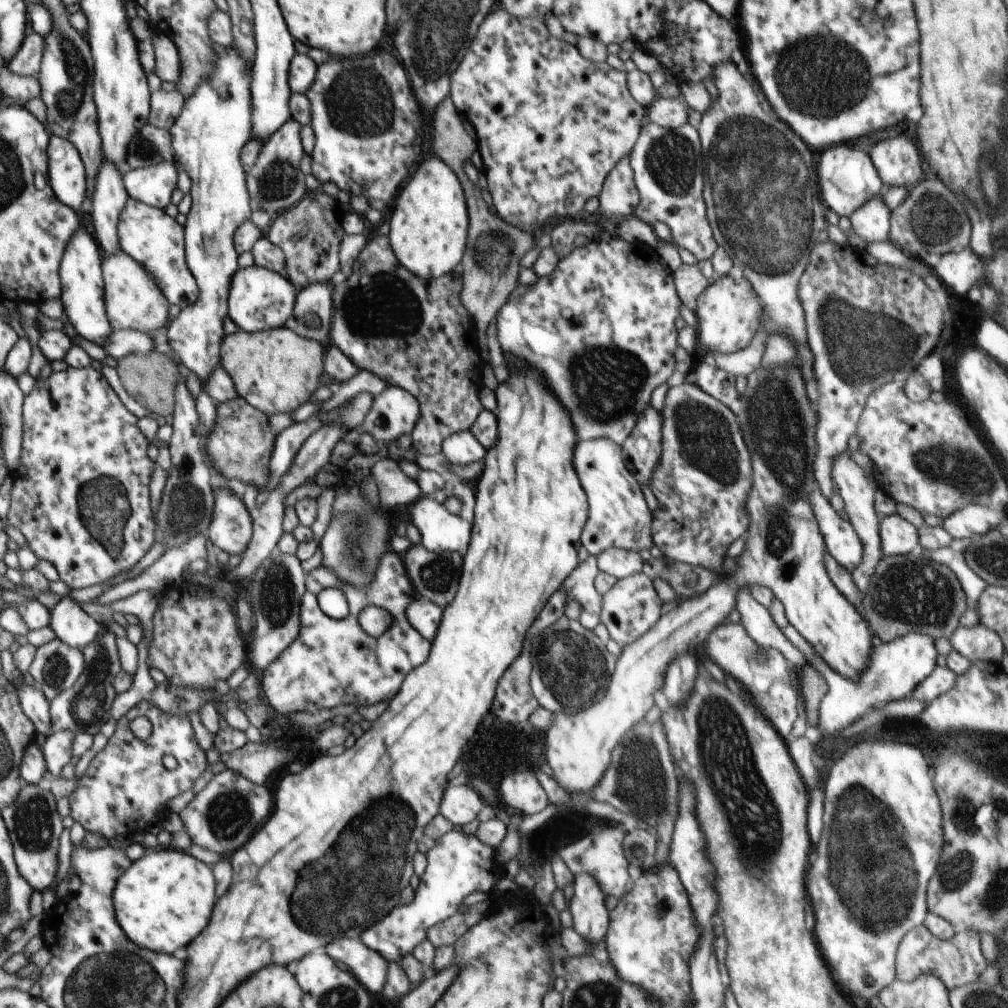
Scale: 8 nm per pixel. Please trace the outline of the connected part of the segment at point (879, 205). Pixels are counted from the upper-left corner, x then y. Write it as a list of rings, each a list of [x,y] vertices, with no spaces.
[[[882,192],[866,202],[849,219],[860,239],[867,242],[887,242],[891,228],[891,212],[884,202]]]

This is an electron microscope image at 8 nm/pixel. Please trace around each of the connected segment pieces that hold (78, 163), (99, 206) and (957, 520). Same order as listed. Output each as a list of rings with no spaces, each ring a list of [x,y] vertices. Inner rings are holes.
[[[53,135],[48,156],[48,184],[52,185],[58,200],[80,213],[86,198],[88,172],[84,170],[84,160],[80,160],[77,147],[69,139]]]
[[[102,158],[98,177],[94,182],[94,192],[90,198],[93,203],[90,218],[94,226],[94,237],[102,244],[102,250],[106,250],[106,256],[115,254],[120,249],[118,226],[129,199],[124,173],[109,159]]]
[[[971,503],[950,514],[944,520],[943,528],[953,539],[971,538],[990,532],[1003,521],[996,508]]]

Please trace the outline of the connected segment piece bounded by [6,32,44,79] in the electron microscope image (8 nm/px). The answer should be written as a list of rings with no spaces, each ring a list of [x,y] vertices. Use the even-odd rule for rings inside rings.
[[[30,32],[20,53],[6,66],[10,72],[18,76],[32,76],[38,79],[42,54],[44,54],[44,37],[36,32]]]

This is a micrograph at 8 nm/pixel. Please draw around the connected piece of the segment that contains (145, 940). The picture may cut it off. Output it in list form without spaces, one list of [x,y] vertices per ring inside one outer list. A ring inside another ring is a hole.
[[[159,847],[157,852],[151,852],[131,862],[118,876],[116,886],[112,890],[114,914],[127,938],[138,947],[174,955],[179,948],[187,948],[190,942],[193,942],[194,938],[208,926],[216,900],[214,890],[216,890],[216,880],[212,874],[212,867],[183,852]]]

